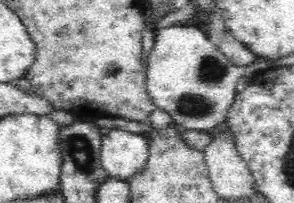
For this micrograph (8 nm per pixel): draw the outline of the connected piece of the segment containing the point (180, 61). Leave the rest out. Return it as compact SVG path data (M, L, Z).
M194 23L172 25L155 31L155 41L147 58L146 84L156 108L170 114L187 130L214 130L226 124L227 112L237 95L236 85L248 74L246 66L236 66Z

